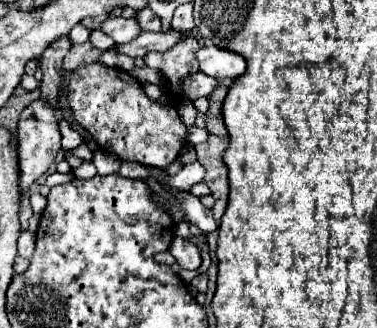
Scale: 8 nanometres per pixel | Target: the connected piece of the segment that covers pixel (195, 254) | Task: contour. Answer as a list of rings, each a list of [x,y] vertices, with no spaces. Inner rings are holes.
[[[175,238],[169,252],[175,256],[179,266],[185,270],[197,270],[201,266],[201,252],[191,240]]]

